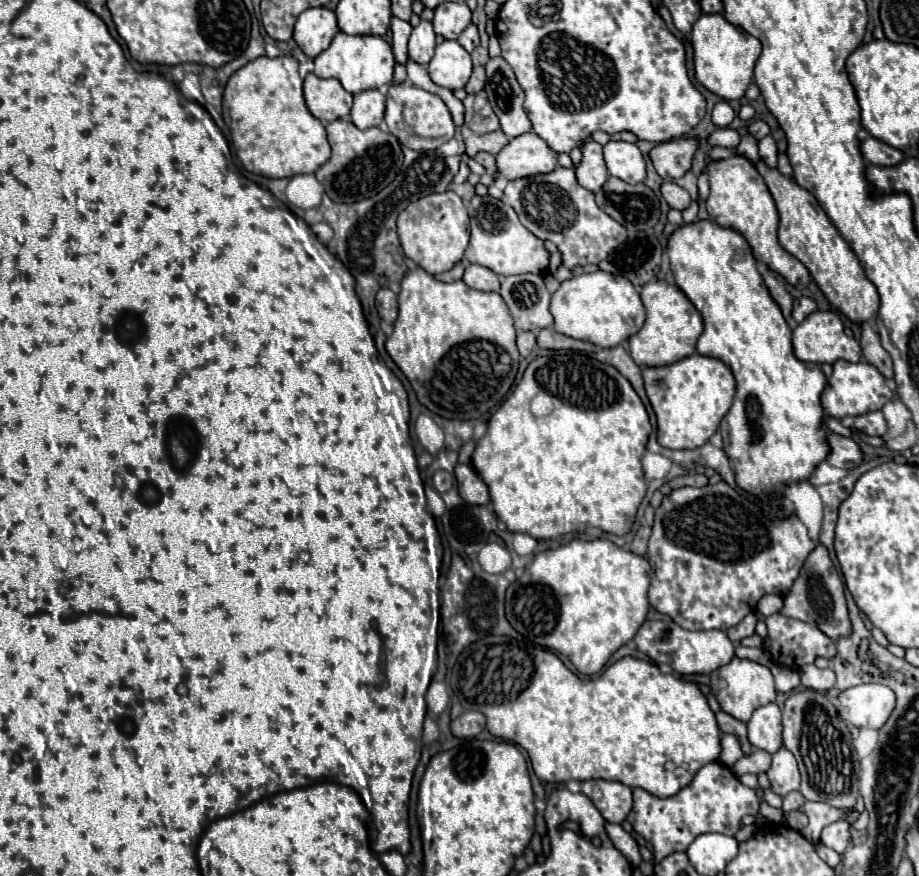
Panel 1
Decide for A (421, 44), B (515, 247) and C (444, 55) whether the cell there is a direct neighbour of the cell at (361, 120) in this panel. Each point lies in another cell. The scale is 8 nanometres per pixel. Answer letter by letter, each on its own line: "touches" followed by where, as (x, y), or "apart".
A: apart
B: apart
C: apart

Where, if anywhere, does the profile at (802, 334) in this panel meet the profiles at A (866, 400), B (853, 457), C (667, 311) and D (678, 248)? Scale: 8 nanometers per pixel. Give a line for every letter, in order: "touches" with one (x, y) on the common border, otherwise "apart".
A: touches (847, 360)
B: apart
C: apart
D: touches (796, 356)

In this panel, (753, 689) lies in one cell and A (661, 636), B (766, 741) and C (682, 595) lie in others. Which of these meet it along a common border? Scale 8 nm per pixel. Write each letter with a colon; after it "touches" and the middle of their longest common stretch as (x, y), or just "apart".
A: touches (722, 665)
B: touches (757, 708)
C: apart

